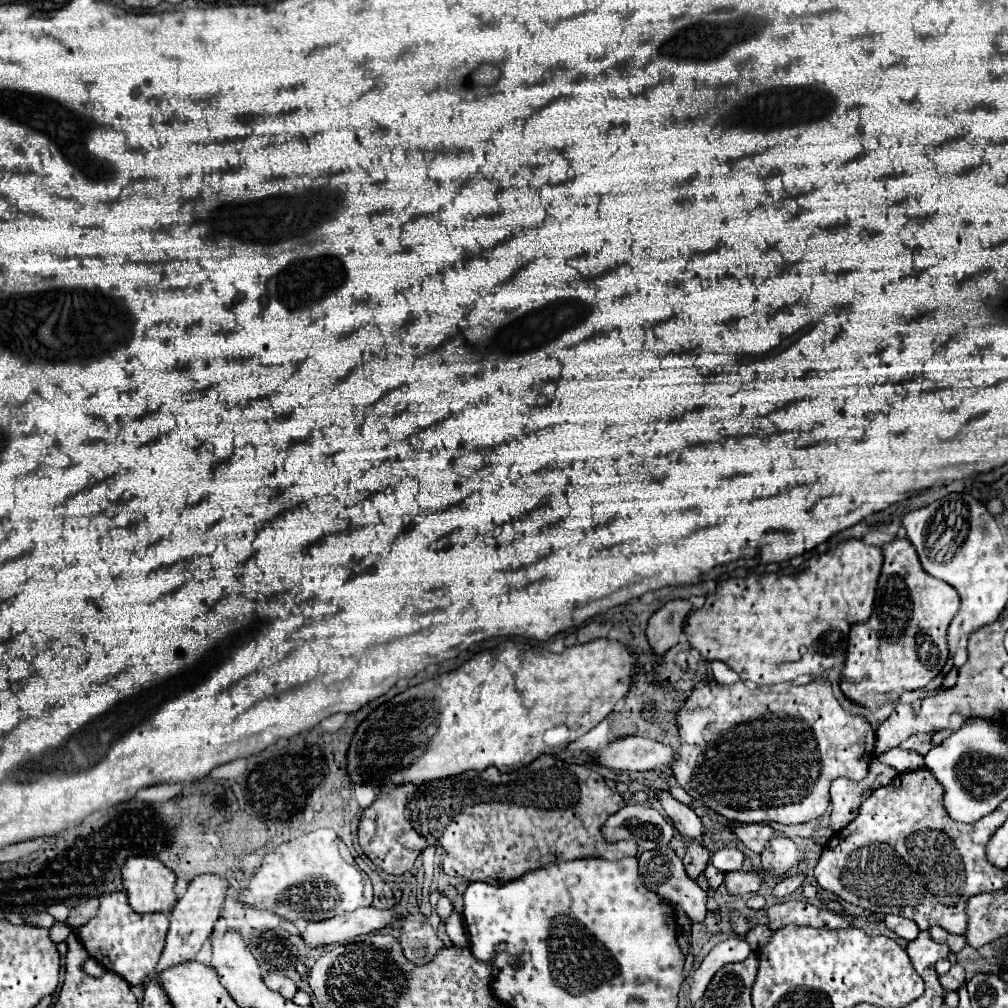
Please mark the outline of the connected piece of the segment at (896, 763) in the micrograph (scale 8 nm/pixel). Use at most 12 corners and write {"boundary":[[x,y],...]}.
{"boundary":[[900,747],[880,755],[884,764],[898,773],[924,767],[924,757],[918,751]]}

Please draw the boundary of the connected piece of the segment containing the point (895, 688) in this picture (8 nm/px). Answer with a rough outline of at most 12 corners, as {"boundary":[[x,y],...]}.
{"boundary":[[908,539],[882,547],[874,613],[840,689],[878,709],[948,661],[954,587]]}

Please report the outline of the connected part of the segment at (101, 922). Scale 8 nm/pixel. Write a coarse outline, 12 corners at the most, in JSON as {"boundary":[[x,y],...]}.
{"boundary":[[106,893],[78,931],[92,959],[132,987],[154,971],[164,913]]}

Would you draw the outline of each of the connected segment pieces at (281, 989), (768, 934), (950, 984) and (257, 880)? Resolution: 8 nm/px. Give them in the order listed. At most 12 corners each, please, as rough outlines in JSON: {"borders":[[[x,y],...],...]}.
{"borders":[[[264,975],[268,989],[292,999],[298,991],[284,975]],[[756,925],[748,935],[752,951],[772,939],[772,929]],[[964,967],[952,969],[940,977],[946,991],[958,991],[964,985]],[[332,829],[272,849],[238,899],[288,921],[372,905]]]}

